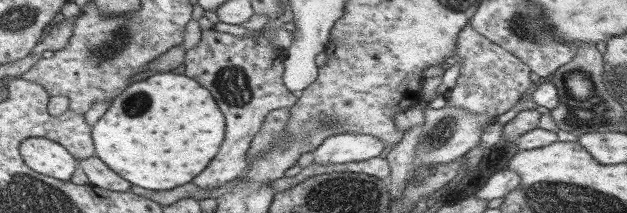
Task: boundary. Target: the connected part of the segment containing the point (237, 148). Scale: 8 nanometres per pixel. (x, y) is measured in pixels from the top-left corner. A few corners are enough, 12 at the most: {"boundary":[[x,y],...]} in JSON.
{"boundary":[[205,29],[183,75],[214,91],[230,123],[222,155],[194,179],[240,178],[265,115],[298,94],[282,83],[275,29]]}

